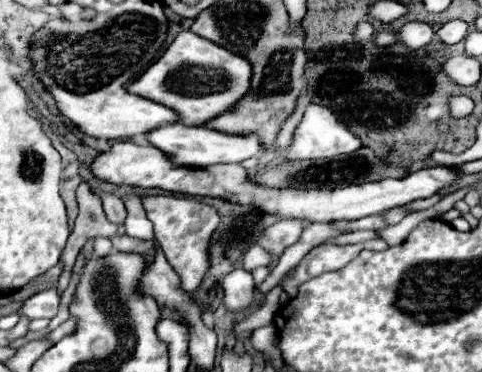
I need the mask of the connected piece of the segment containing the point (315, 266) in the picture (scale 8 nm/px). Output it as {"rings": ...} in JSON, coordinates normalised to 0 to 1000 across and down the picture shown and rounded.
{"rings":[[[774,642],[757,653],[737,653],[737,659],[691,659],[691,653],[670,653],[641,675],[624,707],[612,718],[604,745],[591,745],[583,755],[587,782],[600,788],[600,798],[616,798],[616,777],[624,761],[683,734],[683,728],[703,728],[712,723],[724,702],[732,702],[745,675],[753,669],[774,669],[774,675],[799,675],[807,659],[795,642]]]}

